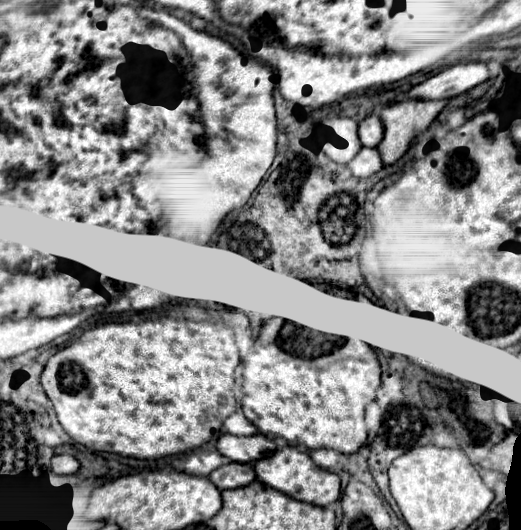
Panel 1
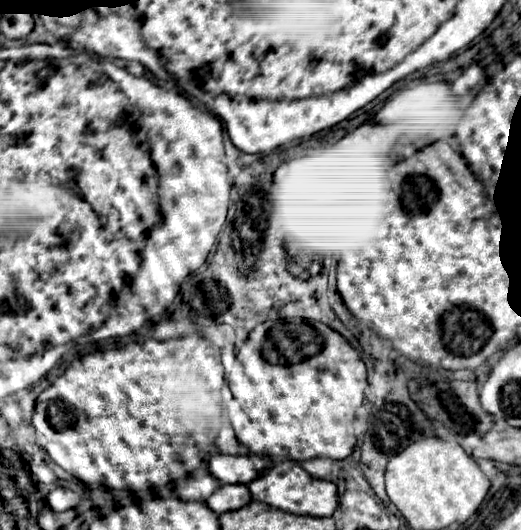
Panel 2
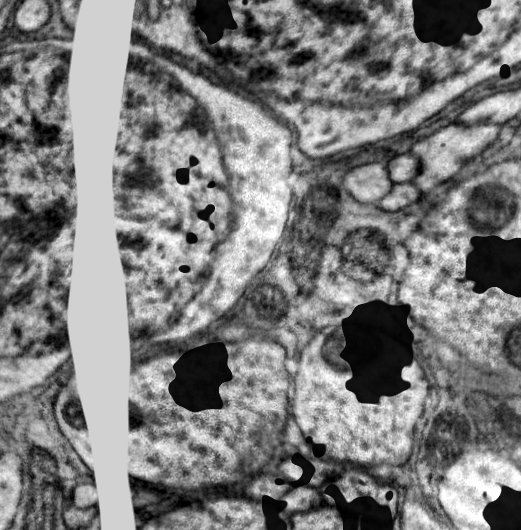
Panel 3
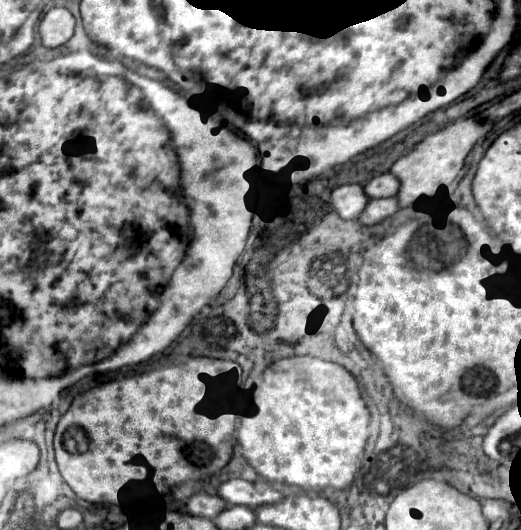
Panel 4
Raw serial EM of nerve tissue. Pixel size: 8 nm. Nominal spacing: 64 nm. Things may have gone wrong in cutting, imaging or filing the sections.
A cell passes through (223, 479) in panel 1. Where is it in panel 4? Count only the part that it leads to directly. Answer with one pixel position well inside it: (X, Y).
(236, 520)

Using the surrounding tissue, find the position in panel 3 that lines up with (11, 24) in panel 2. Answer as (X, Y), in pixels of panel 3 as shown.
(24, 18)

